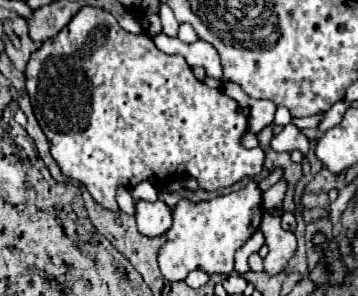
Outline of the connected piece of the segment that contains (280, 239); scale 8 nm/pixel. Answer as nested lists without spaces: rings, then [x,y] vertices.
[[[272,213],[262,215],[260,231],[270,249],[264,259],[264,273],[268,275],[278,275],[280,271],[284,271],[288,259],[296,251],[296,237],[292,231],[284,231],[280,227],[280,217],[282,215],[272,215]]]

